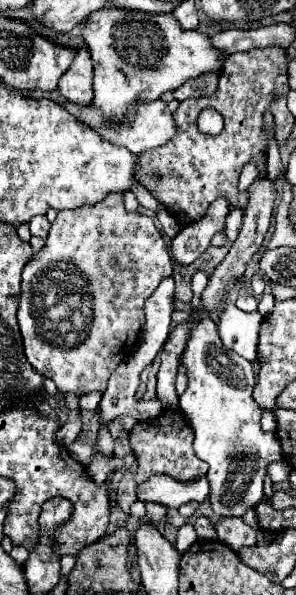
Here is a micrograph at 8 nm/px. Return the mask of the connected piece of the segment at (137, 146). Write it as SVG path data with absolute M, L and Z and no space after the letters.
M156 99L156 101L148 101L148 103L138 103L138 109L136 109L136 117L132 119L132 123L128 123L128 127L118 127L118 129L112 129L112 123L104 123L104 115L100 115L100 111L96 111L94 103L90 103L90 107L80 107L80 115L76 117L80 123L84 125L90 125L94 131L98 131L106 141L114 143L114 145L122 145L126 147L128 151L132 151L134 155L140 155L148 149L154 149L154 147L160 147L164 143L168 143L174 135L176 135L176 125L174 125L174 119L172 119L172 113L168 111L166 103L162 99Z

